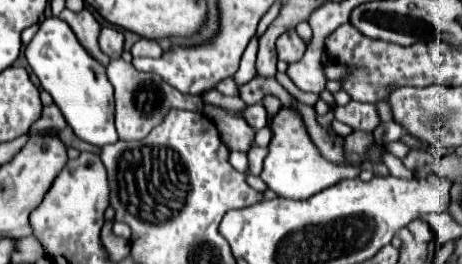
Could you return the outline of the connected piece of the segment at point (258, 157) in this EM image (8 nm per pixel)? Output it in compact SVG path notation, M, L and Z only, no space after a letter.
M261 147L251 149L251 153L247 155L247 157L249 157L249 169L247 169L247 175L261 175L265 155L267 155L267 149L261 149Z

